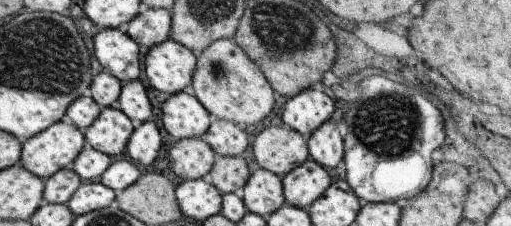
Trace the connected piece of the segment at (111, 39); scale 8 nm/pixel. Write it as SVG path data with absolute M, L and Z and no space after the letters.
M123 28L102 29L95 35L94 44L99 63L120 82L141 77L140 45Z

